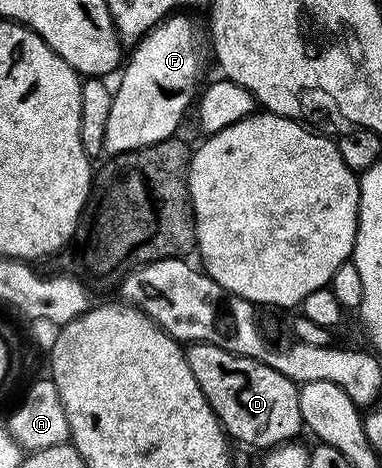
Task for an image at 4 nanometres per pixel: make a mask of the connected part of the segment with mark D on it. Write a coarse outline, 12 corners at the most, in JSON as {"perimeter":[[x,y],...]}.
{"perimeter":[[216,345],[185,352],[232,442],[304,432],[299,385]]}

